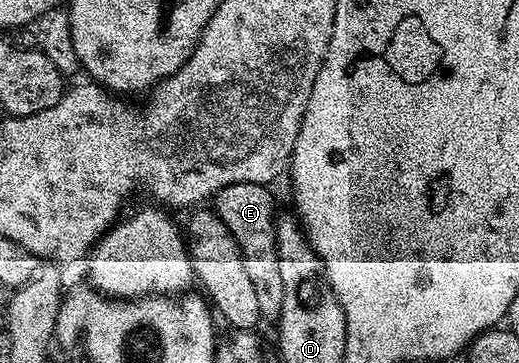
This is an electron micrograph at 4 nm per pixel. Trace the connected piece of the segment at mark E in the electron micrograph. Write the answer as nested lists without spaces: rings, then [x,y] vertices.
[[[237,182],[233,186],[225,186],[213,198],[213,211],[219,215],[221,222],[225,222],[225,226],[229,226],[229,234],[233,234],[233,242],[237,242],[241,250],[249,283],[257,297],[260,317],[264,321],[275,322],[279,319],[285,289],[281,282],[281,265],[277,262],[275,245],[277,211],[275,212],[275,200],[271,197],[271,190],[268,185],[253,182]]]

